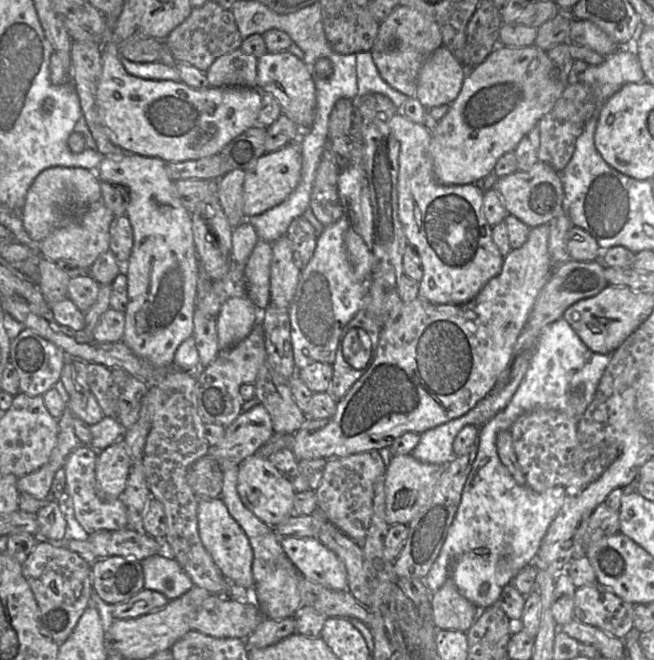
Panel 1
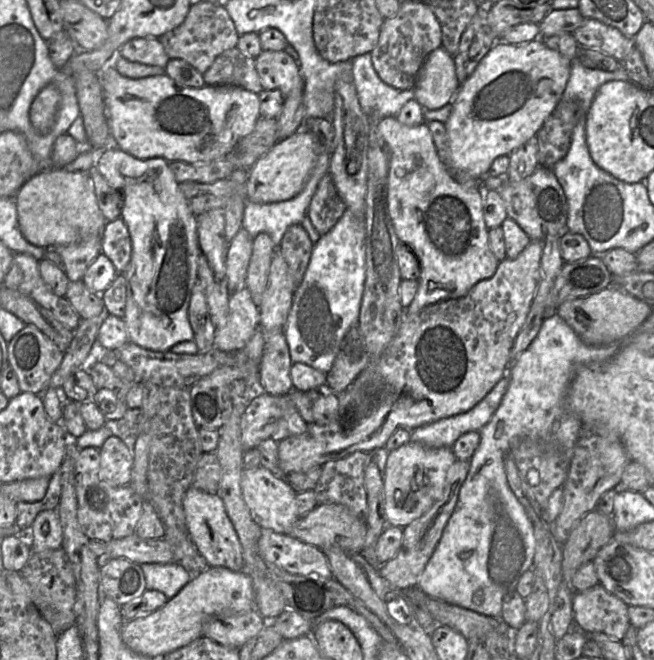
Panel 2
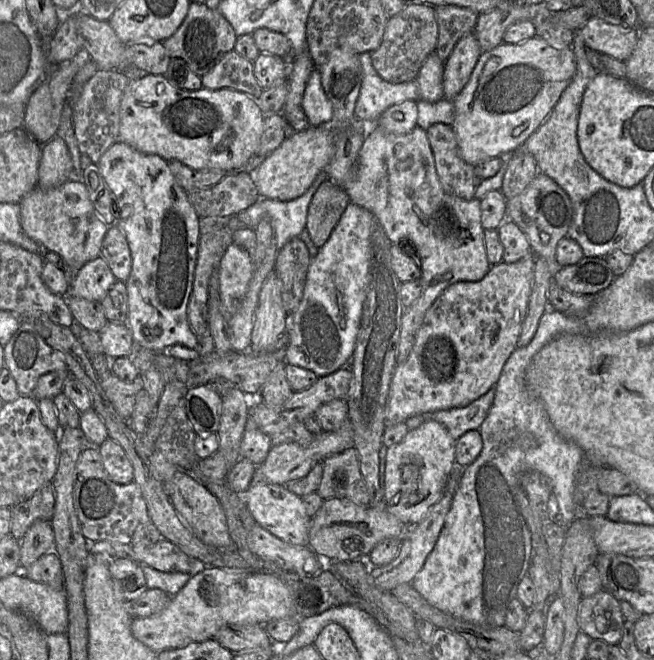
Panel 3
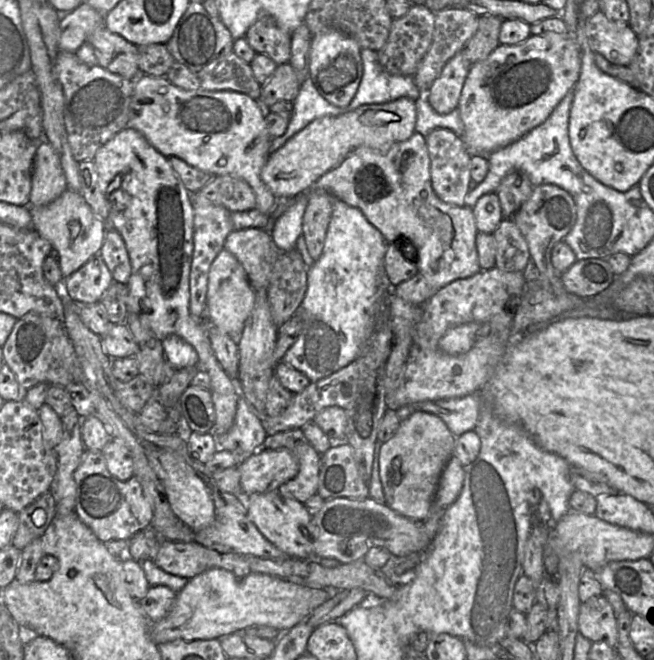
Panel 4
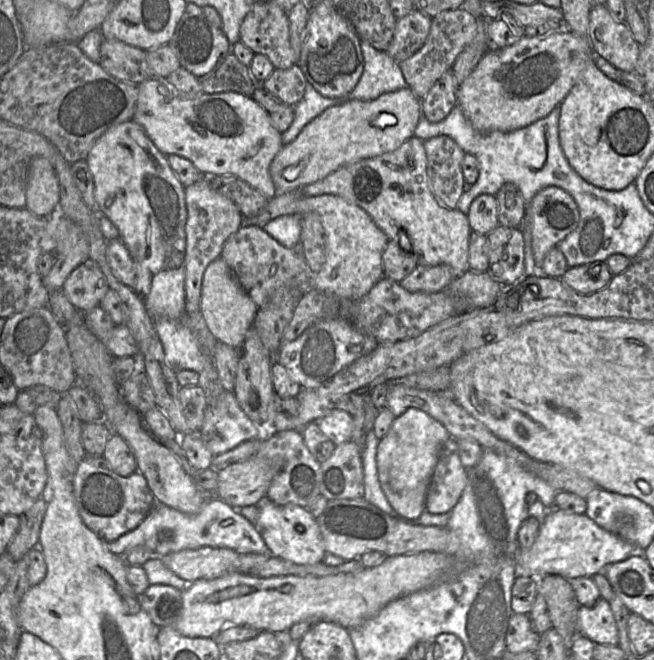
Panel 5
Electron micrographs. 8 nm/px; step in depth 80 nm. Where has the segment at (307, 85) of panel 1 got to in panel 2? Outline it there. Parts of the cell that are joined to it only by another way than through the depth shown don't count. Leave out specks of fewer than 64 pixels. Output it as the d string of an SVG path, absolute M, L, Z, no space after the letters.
M262 50L255 62L264 90L278 90L285 98L291 92L304 91L304 79L298 62L285 50Z

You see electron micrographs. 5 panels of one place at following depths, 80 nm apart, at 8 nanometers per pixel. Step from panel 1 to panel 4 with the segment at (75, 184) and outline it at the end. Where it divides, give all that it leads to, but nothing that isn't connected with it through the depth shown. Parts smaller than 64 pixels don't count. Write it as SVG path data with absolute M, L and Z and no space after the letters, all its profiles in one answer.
M66 189L58 198L44 206L30 206L29 212L33 229L44 239L48 240L52 248L59 254L58 264L64 279L79 269L90 258L99 254L107 231L105 221L92 211L78 191Z

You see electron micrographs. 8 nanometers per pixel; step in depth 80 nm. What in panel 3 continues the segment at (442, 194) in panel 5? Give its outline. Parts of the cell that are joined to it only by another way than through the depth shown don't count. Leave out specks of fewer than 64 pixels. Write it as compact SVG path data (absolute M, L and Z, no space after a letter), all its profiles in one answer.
M436 123L427 130L439 181L448 194L474 198L475 169L462 158L452 126Z

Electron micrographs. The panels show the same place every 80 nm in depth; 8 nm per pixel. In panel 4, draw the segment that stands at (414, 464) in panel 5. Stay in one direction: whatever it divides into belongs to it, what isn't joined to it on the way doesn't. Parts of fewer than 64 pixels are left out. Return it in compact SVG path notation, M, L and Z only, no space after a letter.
M416 411L402 420L394 434L380 446L379 474L386 504L396 513L423 522L434 509L441 473L454 455L456 437L437 416Z

